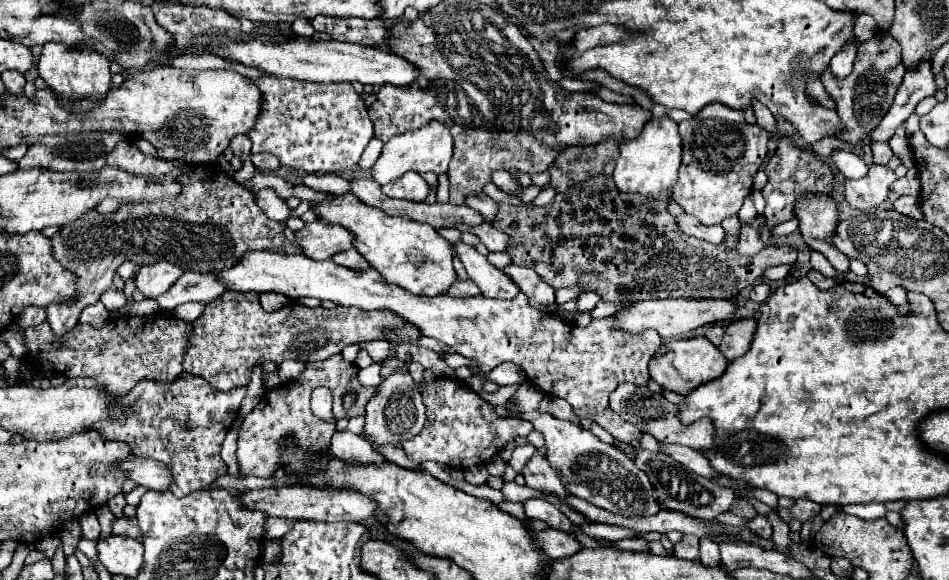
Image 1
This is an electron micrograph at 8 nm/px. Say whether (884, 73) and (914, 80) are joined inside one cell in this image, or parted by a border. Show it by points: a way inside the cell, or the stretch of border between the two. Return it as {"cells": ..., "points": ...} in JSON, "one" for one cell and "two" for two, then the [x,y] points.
{"cells":"two","points":[[870,134],[871,131],[874,131],[879,126],[883,117],[891,108],[895,95],[903,82],[906,70]]}

